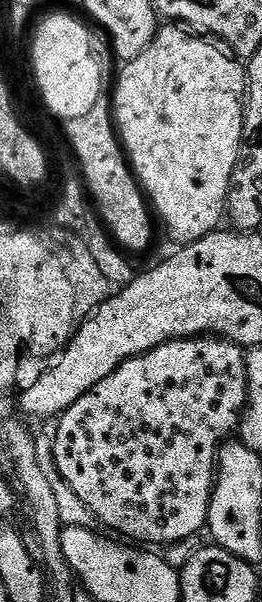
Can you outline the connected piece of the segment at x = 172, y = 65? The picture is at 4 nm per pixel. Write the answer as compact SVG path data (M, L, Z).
M176 25L164 26L157 30L151 45L141 55L121 66L124 68L116 83L114 123L155 218L164 222L169 237L176 245L187 245L217 230L225 218L228 186L240 159L240 144L244 141L246 71L215 42L207 43L204 40L207 38L195 34L183 35L180 32L183 30Z

